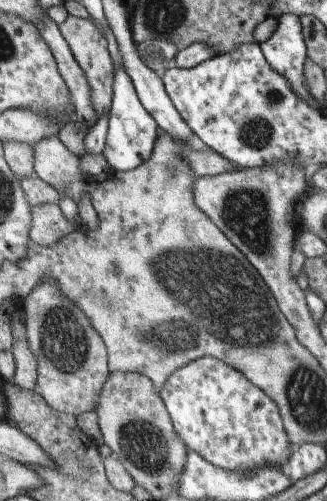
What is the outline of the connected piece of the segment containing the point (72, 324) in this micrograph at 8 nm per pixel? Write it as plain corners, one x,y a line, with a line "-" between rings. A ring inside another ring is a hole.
44,278
24,299
25,327
29,347
37,360
36,389
52,410
80,417
97,407
99,393
109,376
108,352
100,334
91,328
88,316
70,300
66,300
54,278

